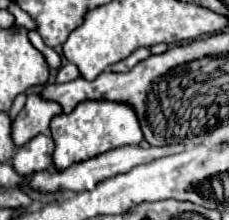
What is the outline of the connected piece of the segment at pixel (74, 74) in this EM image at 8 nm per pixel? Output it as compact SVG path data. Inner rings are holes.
M71 62L63 64L61 70L59 70L59 78L61 78L61 82L71 82L71 80L75 80L75 78L79 78L79 76L81 76L79 70L77 70Z

